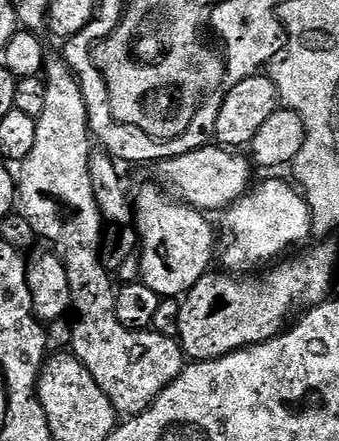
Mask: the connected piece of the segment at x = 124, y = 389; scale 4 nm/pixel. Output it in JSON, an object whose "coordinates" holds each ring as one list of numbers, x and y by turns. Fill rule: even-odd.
{"coordinates":[[129,329,125,337,116,344,81,342,72,348,93,386,105,396,114,412,125,417,144,411,155,396,183,369,183,352,180,346,172,342,169,344,161,335,148,335,149,333,145,329]]}

